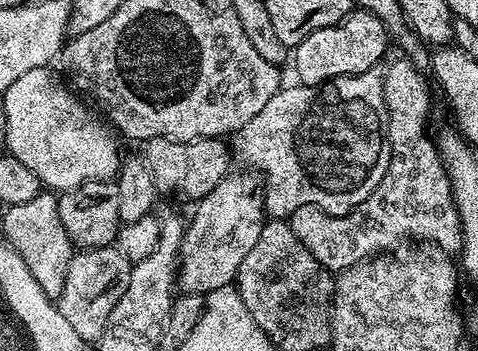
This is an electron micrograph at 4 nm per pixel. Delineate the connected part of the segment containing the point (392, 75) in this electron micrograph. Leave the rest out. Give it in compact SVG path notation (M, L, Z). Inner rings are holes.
M399 59L383 69L388 146L392 149L392 157L382 182L378 182L376 189L357 208L344 216L331 216L314 206L298 206L298 210L287 217L290 230L298 234L298 242L302 242L322 267L333 274L362 264L377 254L391 253L392 247L403 240L425 240L428 244L437 244L444 254L459 253L462 246L452 180L446 174L435 139L430 132L428 136L428 115L432 112L429 77L411 60Z

